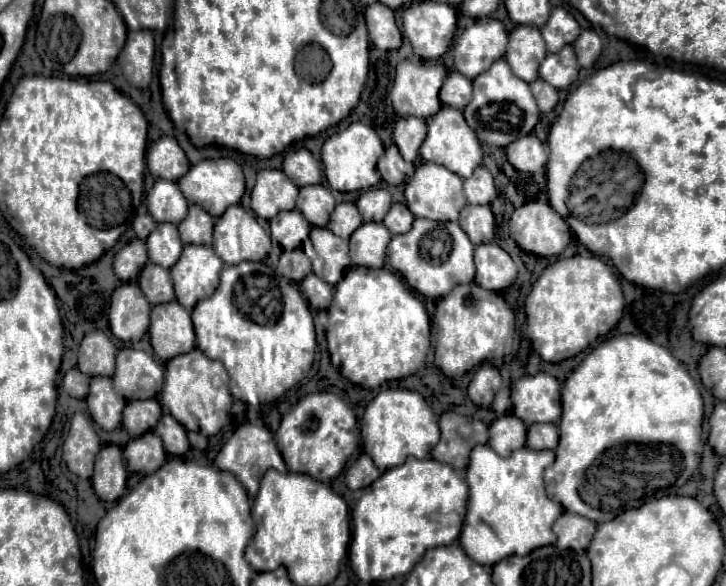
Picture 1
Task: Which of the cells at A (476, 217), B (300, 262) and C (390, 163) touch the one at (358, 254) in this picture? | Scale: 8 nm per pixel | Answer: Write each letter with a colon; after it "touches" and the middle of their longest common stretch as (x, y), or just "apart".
A: apart
B: apart
C: apart

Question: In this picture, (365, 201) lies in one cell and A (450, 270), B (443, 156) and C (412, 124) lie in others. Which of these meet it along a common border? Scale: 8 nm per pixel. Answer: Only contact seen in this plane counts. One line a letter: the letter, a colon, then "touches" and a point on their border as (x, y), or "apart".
A: apart
B: apart
C: apart

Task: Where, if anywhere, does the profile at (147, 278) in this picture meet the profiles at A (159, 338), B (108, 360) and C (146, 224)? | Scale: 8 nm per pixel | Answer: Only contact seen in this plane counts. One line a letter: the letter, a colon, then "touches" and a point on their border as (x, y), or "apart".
A: touches (163, 302)
B: apart
C: apart

